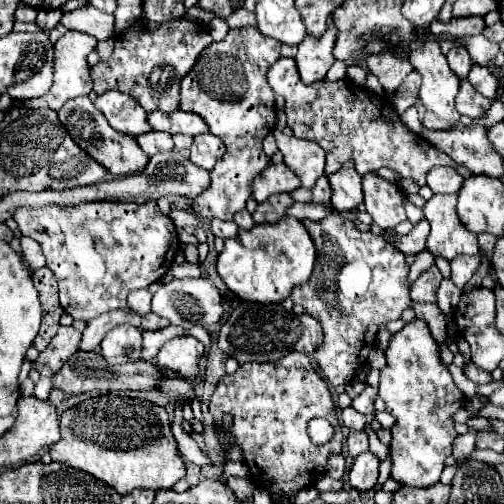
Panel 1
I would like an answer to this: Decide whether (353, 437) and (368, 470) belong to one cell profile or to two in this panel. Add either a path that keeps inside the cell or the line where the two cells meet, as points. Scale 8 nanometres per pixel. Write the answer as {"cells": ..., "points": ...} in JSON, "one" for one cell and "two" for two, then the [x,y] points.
{"cells":"two","points":[[353,457],[359,456],[362,452],[369,450]]}

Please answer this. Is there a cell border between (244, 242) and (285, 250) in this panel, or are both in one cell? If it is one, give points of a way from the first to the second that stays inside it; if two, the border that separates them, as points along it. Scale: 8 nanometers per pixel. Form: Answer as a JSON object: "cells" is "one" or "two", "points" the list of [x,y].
{"cells":"one","points":[[270,233]]}

